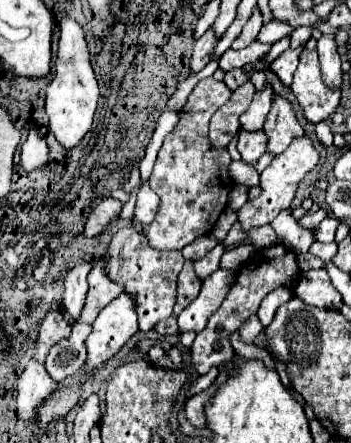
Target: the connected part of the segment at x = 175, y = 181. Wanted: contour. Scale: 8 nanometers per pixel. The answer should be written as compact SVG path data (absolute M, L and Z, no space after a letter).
M208 77L208 79L202 79L196 83L196 87L192 89L192 93L188 95L184 107L178 111L180 115L180 121L178 125L164 137L164 143L158 151L158 159L156 159L156 165L154 165L154 171L152 171L152 177L150 177L150 187L154 189L154 193L160 197L160 211L156 215L156 219L152 221L152 225L148 227L146 231L146 237L148 237L148 243L158 250L181 250L182 247L186 247L188 243L192 243L196 237L200 235L206 235L214 229L220 213L224 211L226 203L228 203L228 195L234 187L234 179L230 177L230 155L228 151L224 149L214 149L208 141L208 123L212 119L212 115L224 105L228 103L228 99L232 97L232 89L226 87L224 81L216 81L214 77Z

